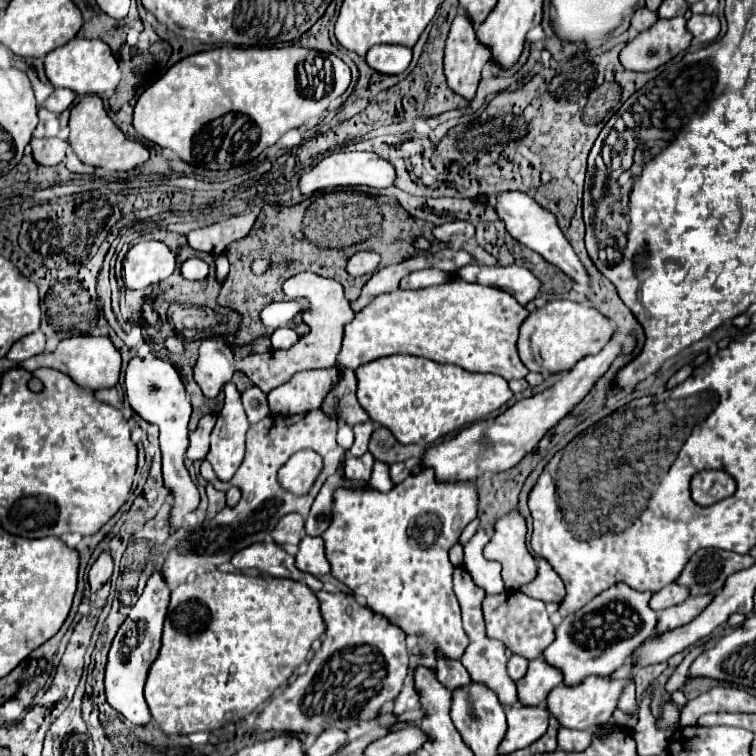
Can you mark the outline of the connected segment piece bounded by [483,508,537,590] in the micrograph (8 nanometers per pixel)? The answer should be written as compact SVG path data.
M515 508L495 522L495 534L483 550L487 560L501 562L501 576L507 590L517 590L537 576L537 566L527 550L525 534L525 516L519 512L519 508Z

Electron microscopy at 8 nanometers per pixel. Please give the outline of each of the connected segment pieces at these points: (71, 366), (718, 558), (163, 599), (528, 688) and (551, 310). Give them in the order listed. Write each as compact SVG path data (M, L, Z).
M75 336L75 338L67 338L61 340L55 352L43 352L37 354L25 362L21 362L21 366L27 372L35 372L37 368L55 368L65 372L67 376L71 376L79 386L85 386L89 390L101 390L101 388L113 388L119 382L119 372L121 372L121 354L119 350L113 346L113 342L109 338L95 338L95 336Z
M703 548L691 556L685 570L679 576L679 584L691 588L691 596L719 592L725 580L745 568L751 568L755 558L749 554L735 554L719 548Z
M157 568L151 574L151 578L147 580L147 586L145 586L141 598L137 600L137 604L131 606L129 618L121 624L121 628L113 640L111 652L109 652L109 662L105 668L107 702L119 714L123 714L127 720L131 720L135 724L147 724L151 720L149 706L143 698L143 686L145 686L147 672L149 672L149 668L161 648L161 632L163 632L165 616L167 616L169 596L171 596L171 590L167 588L165 578L161 576L161 570Z
M535 658L529 662L529 670L525 678L517 682L519 702L525 706L543 706L551 688L561 684L561 672L557 668L545 664L543 658Z
M551 300L525 318L525 322L521 324L517 350L527 370L539 374L555 374L571 370L587 354L597 354L611 340L611 336L611 322L595 308L569 300Z

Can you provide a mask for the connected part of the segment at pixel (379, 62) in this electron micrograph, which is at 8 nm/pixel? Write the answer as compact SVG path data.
M381 44L381 46L373 46L367 52L365 60L371 68L375 68L381 74L401 74L411 62L411 50L405 46Z

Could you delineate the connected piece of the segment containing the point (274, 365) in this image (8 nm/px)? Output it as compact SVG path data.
M299 272L283 284L283 292L289 300L301 300L307 304L301 316L311 330L309 334L299 338L299 342L289 350L267 350L263 354L249 354L247 358L237 362L237 370L245 372L245 376L253 380L253 384L261 388L261 392L265 394L285 384L295 372L315 370L315 368L333 368L341 352L343 326L353 320L353 310L349 300L343 296L341 284L331 278L323 278L313 272Z

